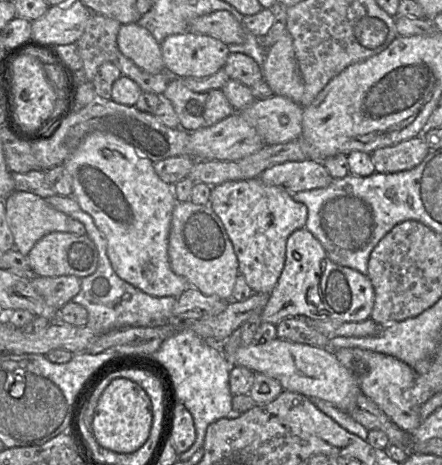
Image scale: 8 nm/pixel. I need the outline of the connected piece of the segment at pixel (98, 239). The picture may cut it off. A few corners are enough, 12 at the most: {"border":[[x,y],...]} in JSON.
{"border":[[73,196],[45,199],[80,221],[98,251],[71,302],[96,335],[174,321],[177,297],[148,295],[122,280],[107,242]]}

